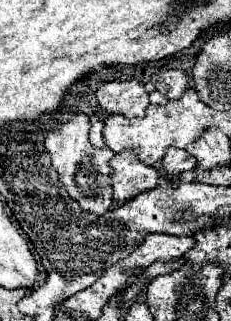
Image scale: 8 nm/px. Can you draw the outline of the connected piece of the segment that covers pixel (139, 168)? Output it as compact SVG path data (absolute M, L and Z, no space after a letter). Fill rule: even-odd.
M124 150L110 160L112 166L112 200L124 204L134 196L158 186L160 172L138 160L132 150Z

